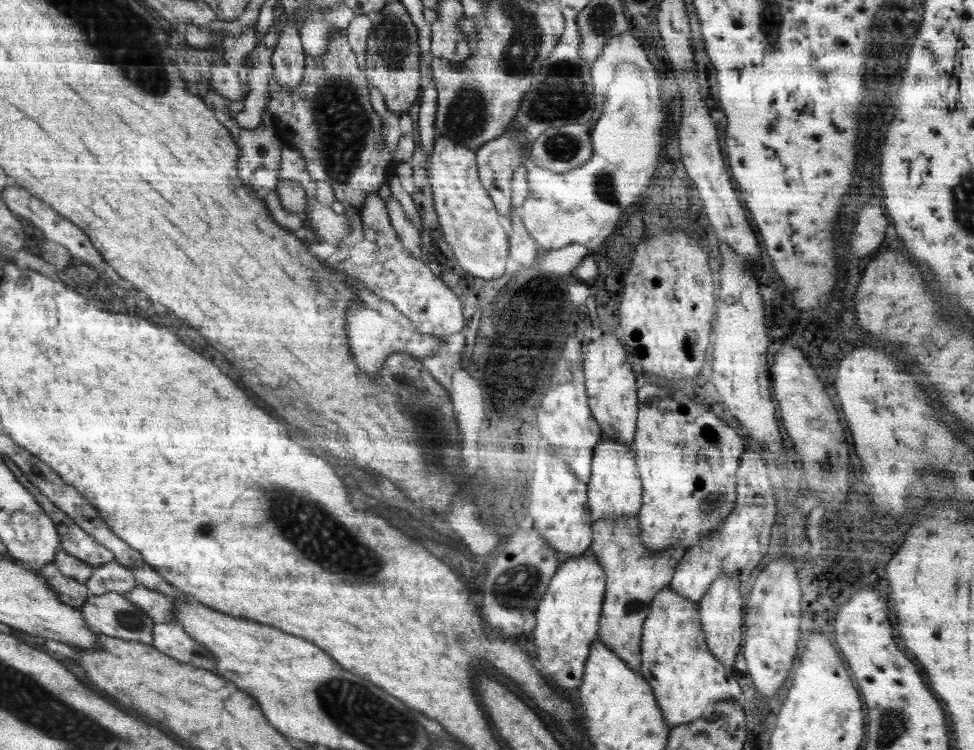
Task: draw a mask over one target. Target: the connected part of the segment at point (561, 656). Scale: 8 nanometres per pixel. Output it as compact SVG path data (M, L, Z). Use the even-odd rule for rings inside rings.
M589 550L560 565L535 610L536 626L529 636L534 641L534 660L537 666L542 666L542 676L550 678L560 692L570 692L582 684L591 642L599 634L606 575L598 559Z

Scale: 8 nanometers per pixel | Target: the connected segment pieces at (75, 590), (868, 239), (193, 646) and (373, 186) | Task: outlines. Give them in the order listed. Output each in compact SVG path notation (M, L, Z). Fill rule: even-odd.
M54 562L36 570L48 585L53 587L62 602L80 608L89 599L89 592L85 585L69 575L63 575Z
M868 204L862 206L852 232L852 246L856 250L856 256L862 258L872 250L876 250L884 240L886 228L888 220L880 206L868 206Z
M179 622L157 623L153 628L152 647L166 656L204 670L214 668L214 655L192 638Z
M345 30L333 32L329 38L328 50L322 56L305 54L304 76L298 88L294 90L282 88L273 72L269 76L271 97L267 110L274 116L274 127L282 145L295 148L304 157L305 169L315 181L321 180L331 184L337 203L348 201L358 209L364 206L367 194L376 193L380 186L386 183L386 177L394 175L392 170L397 166L394 160L406 163L416 148L412 133L402 135L392 157L392 153L388 151L382 139L381 119L370 104L368 84L366 72L357 63L357 56L350 48Z

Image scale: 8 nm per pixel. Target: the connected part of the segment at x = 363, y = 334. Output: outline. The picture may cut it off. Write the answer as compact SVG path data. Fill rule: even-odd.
M358 296L351 302L351 306L347 310L347 324L346 336L348 336L348 346L354 356L354 362L371 377L374 374L377 375L381 364L386 362L392 353L407 352L414 358L422 360L422 358L430 357L438 352L438 340L432 338L432 335L420 336L420 334L414 334L414 330L412 332L408 329L404 330L400 323L369 308Z

